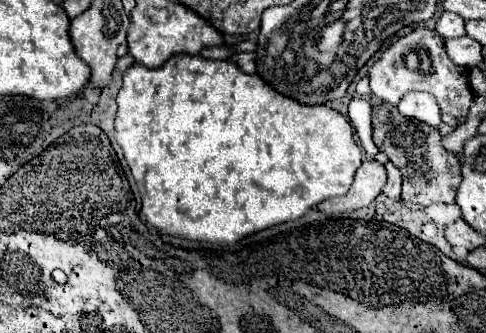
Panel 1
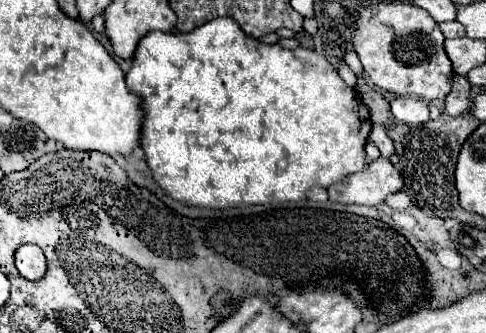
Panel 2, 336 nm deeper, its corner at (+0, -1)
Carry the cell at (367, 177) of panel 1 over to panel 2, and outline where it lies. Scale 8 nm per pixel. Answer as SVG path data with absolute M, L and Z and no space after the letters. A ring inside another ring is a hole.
M378 157L366 169L350 175L344 183L328 187L330 201L334 203L358 203L358 205L380 205L384 203L386 195L400 191L404 185L400 173L394 165Z

